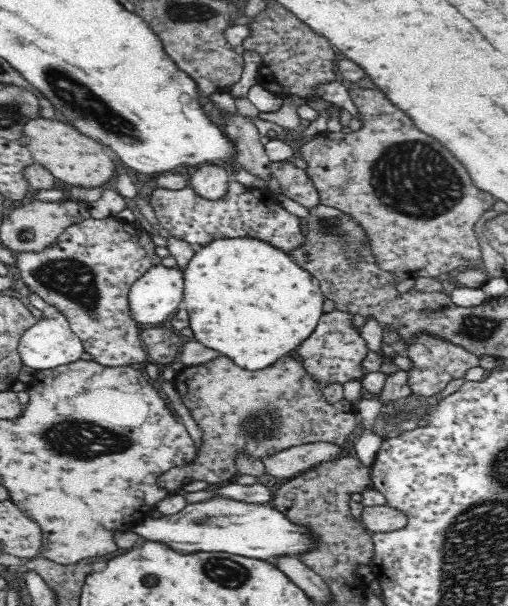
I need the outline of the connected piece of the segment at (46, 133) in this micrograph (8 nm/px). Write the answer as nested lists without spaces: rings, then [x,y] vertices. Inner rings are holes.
[[[41,115],[27,119],[27,123],[23,125],[23,135],[19,139],[31,153],[33,159],[43,165],[45,169],[49,169],[57,179],[65,181],[67,185],[73,187],[103,187],[105,183],[109,183],[109,179],[115,173],[115,165],[113,165],[113,155],[111,151],[97,143],[93,137],[83,135],[77,127],[73,127],[71,123],[67,123],[65,119],[43,119]]]

